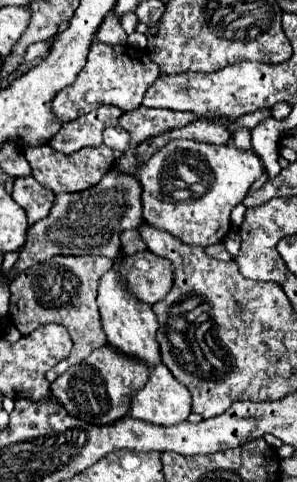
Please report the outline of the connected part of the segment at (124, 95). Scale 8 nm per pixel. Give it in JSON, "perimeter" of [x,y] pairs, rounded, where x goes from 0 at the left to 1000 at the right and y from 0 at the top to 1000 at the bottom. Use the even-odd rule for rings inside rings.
{"perimeter":[[[310,89],[296,127],[263,151],[256,168],[195,189],[175,205],[175,234],[195,243],[195,251],[236,255],[263,247],[269,239],[290,239],[343,218],[397,218],[411,230],[444,230],[478,218],[492,185],[539,160],[539,143],[512,122],[498,122],[492,102],[458,102],[431,93],[350,93],[350,89]]]}

